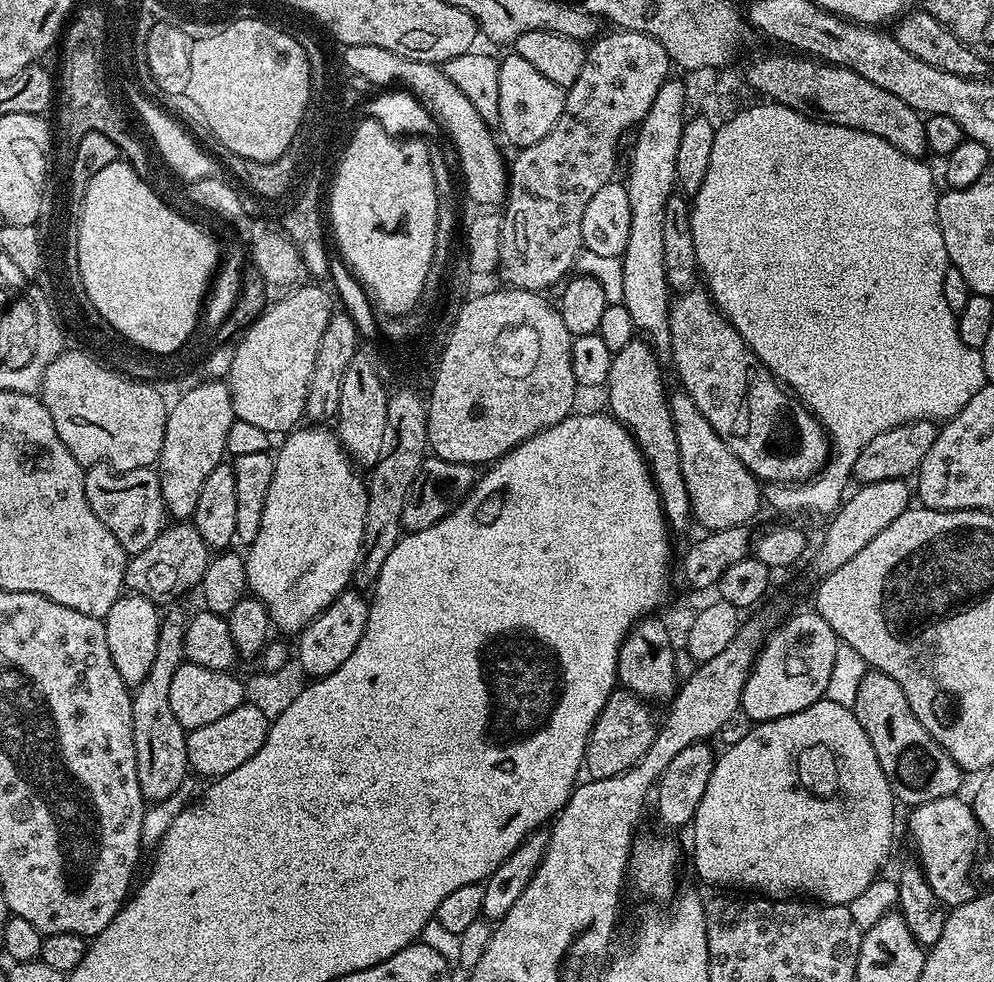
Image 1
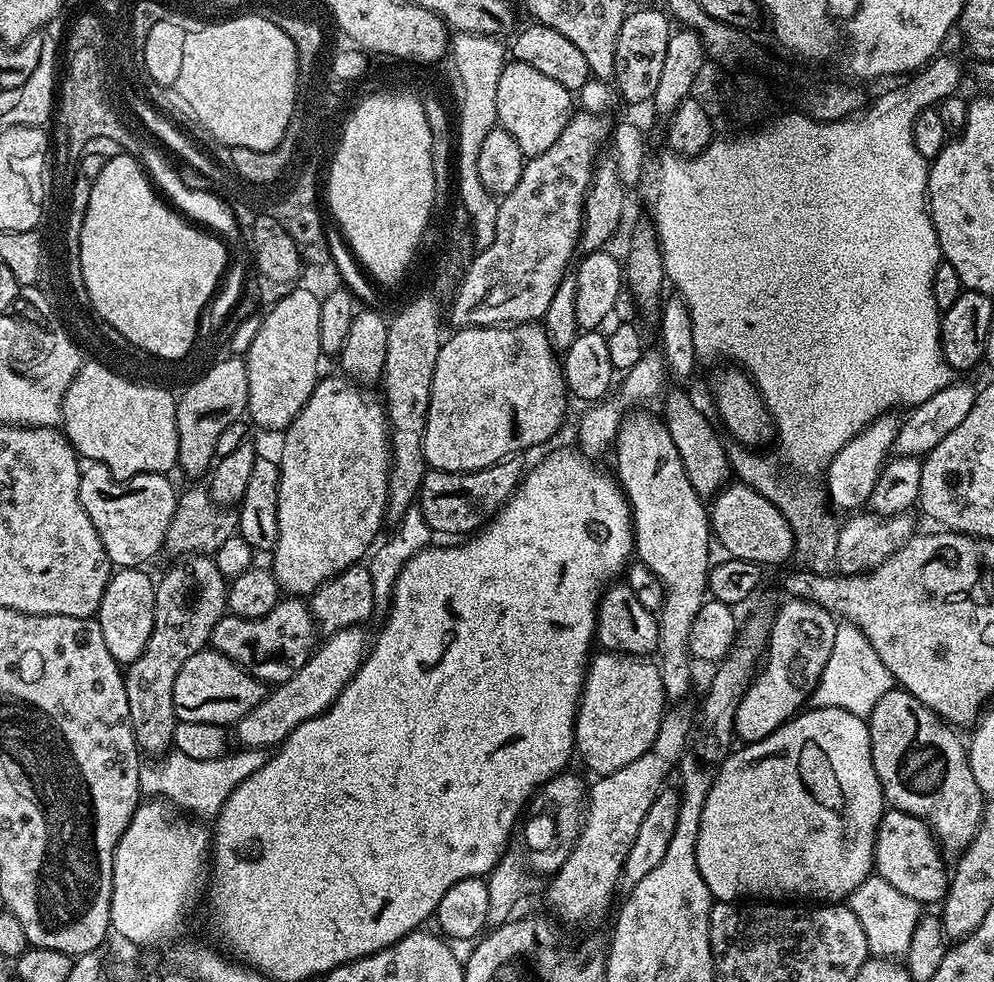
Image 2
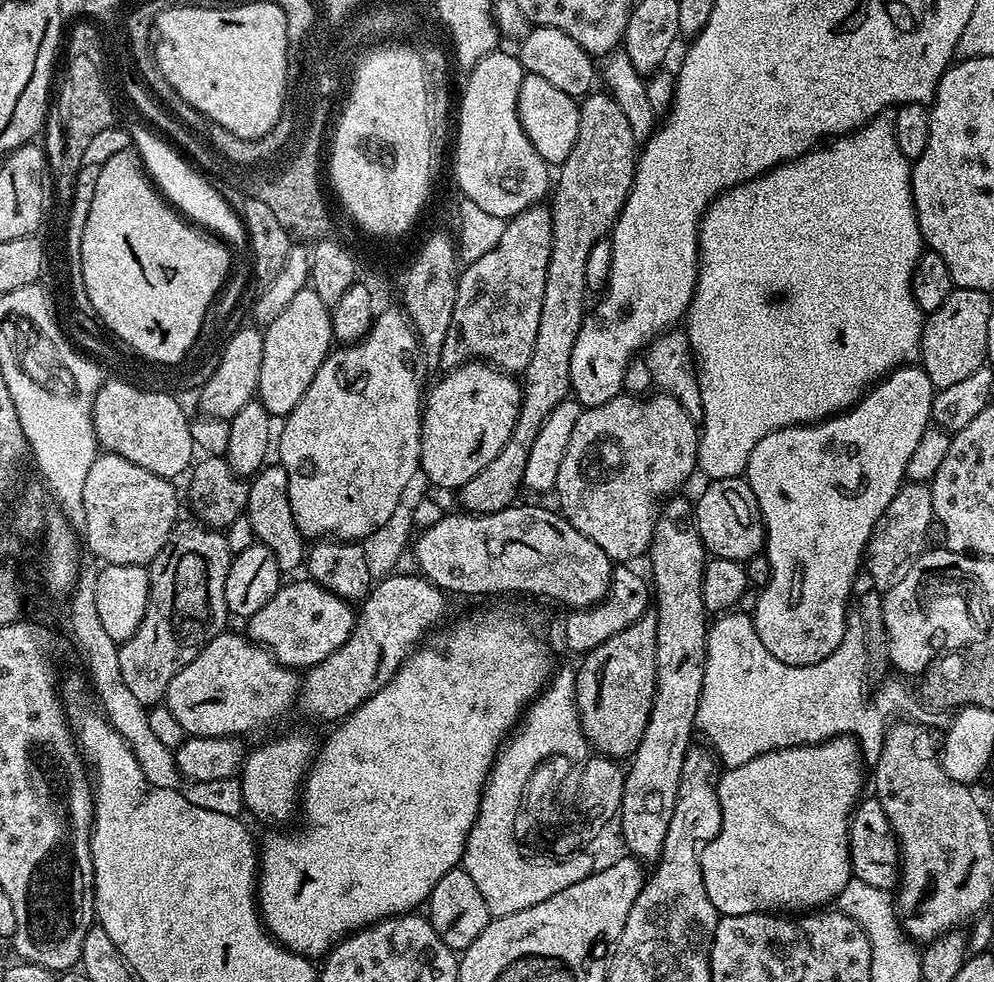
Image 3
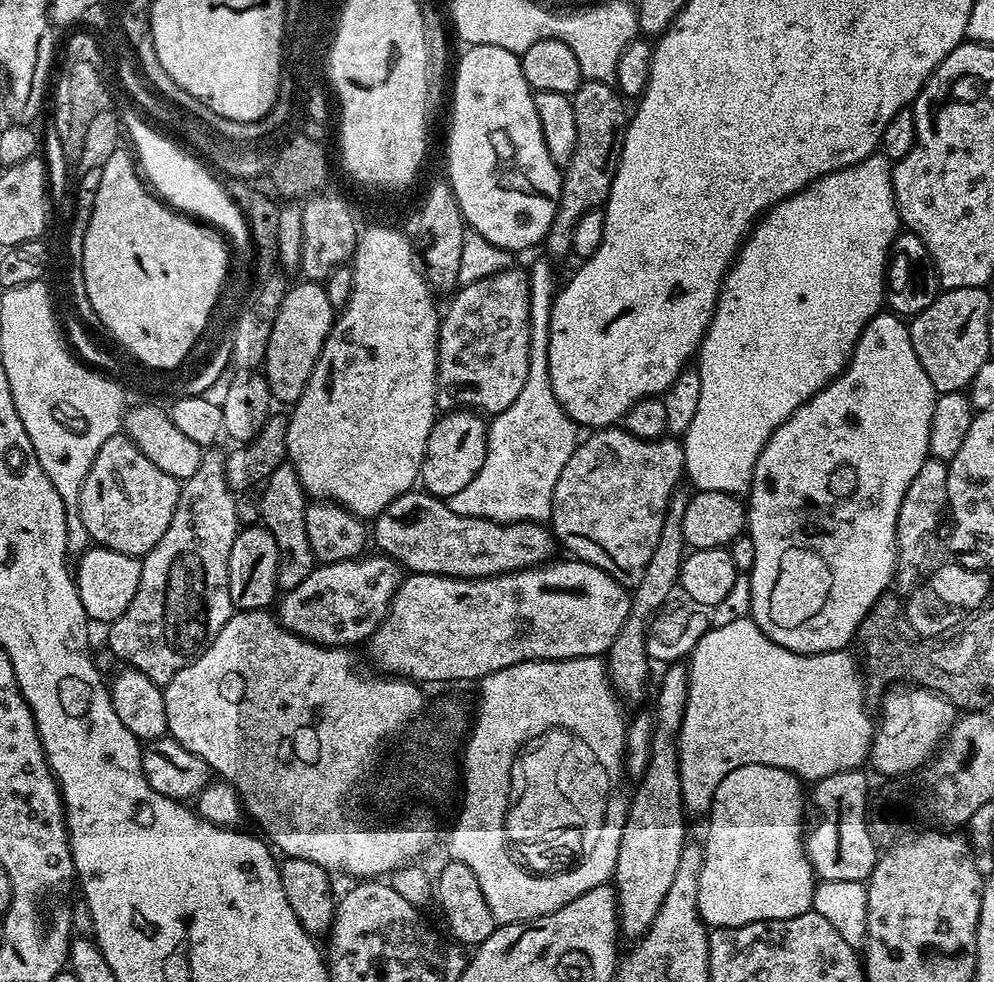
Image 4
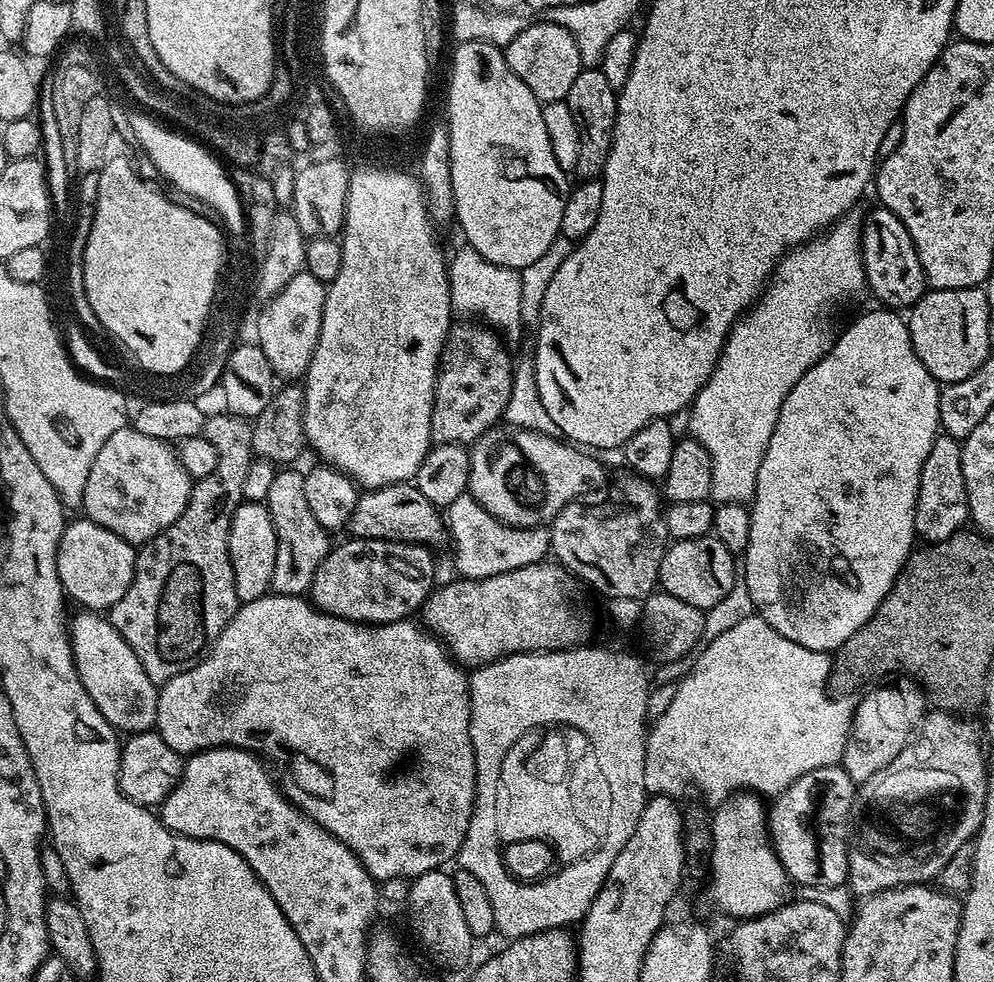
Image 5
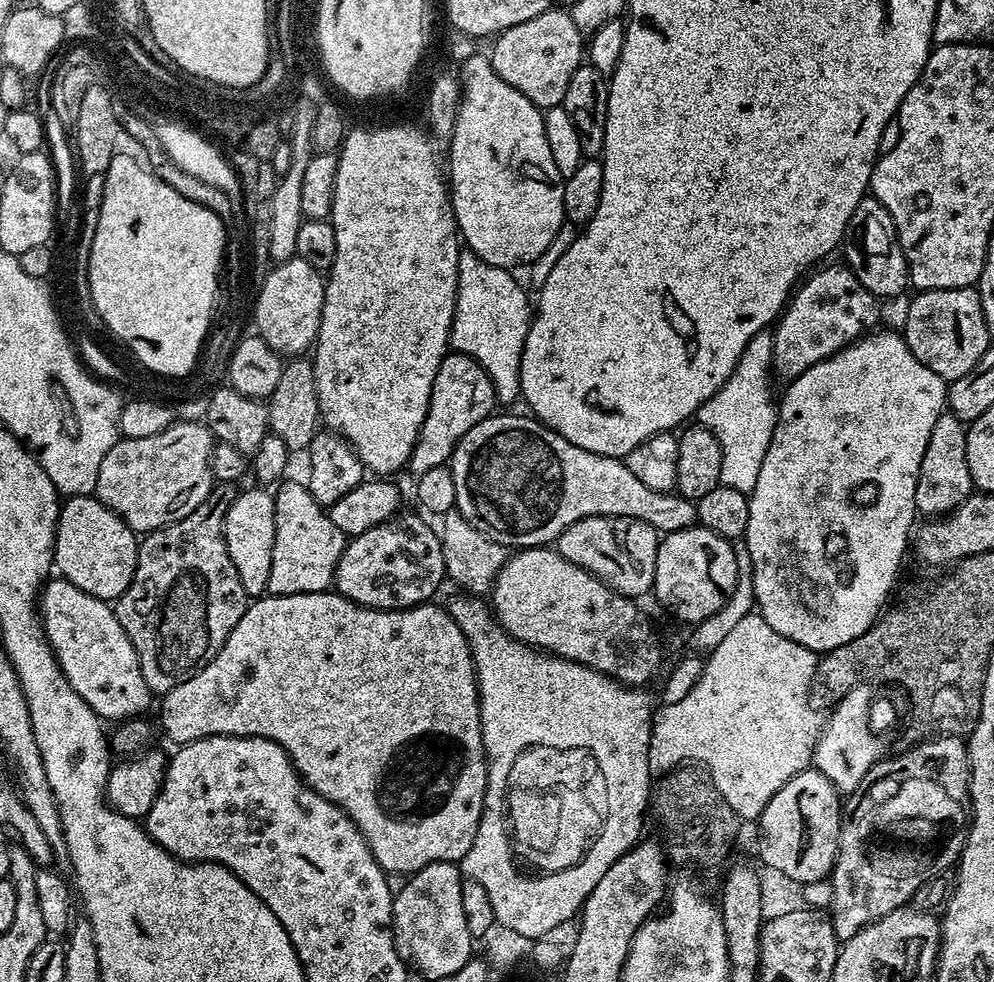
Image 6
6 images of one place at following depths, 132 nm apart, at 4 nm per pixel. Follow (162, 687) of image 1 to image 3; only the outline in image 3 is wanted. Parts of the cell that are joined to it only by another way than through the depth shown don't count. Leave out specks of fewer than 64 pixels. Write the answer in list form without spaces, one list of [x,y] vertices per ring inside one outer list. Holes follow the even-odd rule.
[[[195,518],[181,519],[168,536],[166,546],[158,554],[148,569],[148,601],[146,614],[138,622],[138,630],[129,640],[123,641],[118,650],[118,662],[126,686],[134,693],[134,698],[146,706],[156,706],[168,695],[168,687],[178,674],[211,642],[215,636],[225,631],[230,613],[226,606],[226,574],[232,565],[234,553],[228,549],[224,532],[208,527]]]

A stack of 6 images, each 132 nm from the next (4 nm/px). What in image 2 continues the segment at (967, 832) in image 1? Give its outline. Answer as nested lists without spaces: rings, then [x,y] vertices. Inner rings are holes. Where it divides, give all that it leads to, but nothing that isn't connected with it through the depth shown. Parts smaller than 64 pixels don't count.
[[[885,811],[874,842],[872,863],[875,875],[890,882],[895,890],[906,894],[907,898],[916,900],[921,906],[939,905],[947,894],[950,883],[946,868],[944,872],[943,858],[945,859],[942,849],[936,843],[936,837],[932,835],[928,823],[905,812]]]

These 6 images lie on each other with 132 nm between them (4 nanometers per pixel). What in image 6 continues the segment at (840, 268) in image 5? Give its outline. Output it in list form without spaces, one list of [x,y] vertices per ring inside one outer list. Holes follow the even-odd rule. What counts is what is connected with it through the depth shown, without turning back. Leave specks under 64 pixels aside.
[[[765,330],[759,332],[754,338],[750,338],[750,342],[746,346],[746,350],[742,354],[740,361],[734,366],[734,370],[730,374],[730,378],[721,388],[710,397],[695,414],[695,419],[706,430],[710,430],[714,434],[714,438],[718,438],[718,446],[722,446],[722,474],[720,475],[721,485],[738,490],[745,494],[750,494],[754,490],[754,482],[758,482],[758,470],[762,467],[762,458],[766,458],[766,450],[770,446],[770,438],[772,431],[776,425],[776,410],[777,405],[774,403],[774,396],[772,400],[772,380],[774,381],[774,369],[772,366],[772,332]]]

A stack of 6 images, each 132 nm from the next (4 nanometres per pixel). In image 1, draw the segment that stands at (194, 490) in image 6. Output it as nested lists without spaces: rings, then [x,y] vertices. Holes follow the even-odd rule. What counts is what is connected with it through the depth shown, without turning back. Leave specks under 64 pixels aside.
[[[107,464],[91,465],[84,473],[86,486],[86,502],[90,502],[90,510],[102,518],[106,530],[118,538],[122,550],[135,554],[146,550],[154,538],[166,527],[166,513],[160,474],[155,467],[135,468],[129,472],[117,472]]]

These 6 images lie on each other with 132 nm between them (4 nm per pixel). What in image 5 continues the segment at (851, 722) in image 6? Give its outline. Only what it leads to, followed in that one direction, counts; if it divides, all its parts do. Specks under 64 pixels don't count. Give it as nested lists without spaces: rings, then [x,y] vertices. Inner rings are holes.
[[[892,678],[869,687],[859,697],[856,713],[852,715],[852,729],[844,747],[842,761],[846,774],[850,774],[854,781],[863,782],[890,765],[920,727],[926,715],[924,704],[926,697],[920,685],[911,678]]]

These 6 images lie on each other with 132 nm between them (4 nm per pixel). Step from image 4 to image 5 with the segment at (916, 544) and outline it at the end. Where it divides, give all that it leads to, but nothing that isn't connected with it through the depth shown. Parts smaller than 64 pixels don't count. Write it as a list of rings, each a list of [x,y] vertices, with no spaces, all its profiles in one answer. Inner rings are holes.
[[[943,434],[937,435],[930,454],[926,454],[926,462],[922,462],[914,510],[914,526],[921,541],[937,544],[961,531],[969,523],[966,478],[962,478],[961,447],[961,441]]]

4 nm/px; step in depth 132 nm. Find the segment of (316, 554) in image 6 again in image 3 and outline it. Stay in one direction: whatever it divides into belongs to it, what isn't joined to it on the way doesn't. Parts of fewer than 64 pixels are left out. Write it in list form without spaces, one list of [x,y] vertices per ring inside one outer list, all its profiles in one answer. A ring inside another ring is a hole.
[[[278,462],[269,463],[251,477],[248,484],[248,507],[246,515],[250,526],[254,526],[257,541],[274,554],[281,573],[288,574],[306,560],[306,537],[300,533],[294,522],[294,510],[290,510],[290,494],[286,470]]]

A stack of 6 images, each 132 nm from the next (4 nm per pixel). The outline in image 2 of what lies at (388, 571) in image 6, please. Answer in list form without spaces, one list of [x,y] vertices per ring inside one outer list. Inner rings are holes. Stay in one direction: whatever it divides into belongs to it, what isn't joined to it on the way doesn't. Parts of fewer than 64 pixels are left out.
[[[281,598],[262,618],[247,620],[241,616],[226,614],[214,626],[210,648],[221,652],[230,662],[237,664],[246,674],[265,686],[275,686],[294,678],[311,658],[317,647],[318,629],[312,620],[312,609],[303,599]]]

